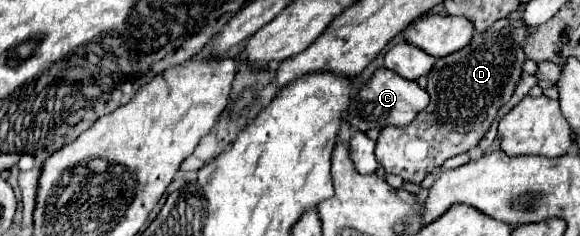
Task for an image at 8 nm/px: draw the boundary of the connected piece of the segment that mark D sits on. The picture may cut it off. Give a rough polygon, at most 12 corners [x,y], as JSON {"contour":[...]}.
{"contour":[[536,29],[474,35],[436,59],[430,105],[384,127],[376,159],[422,183],[480,143]]}

